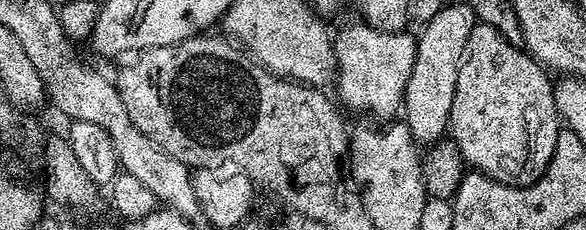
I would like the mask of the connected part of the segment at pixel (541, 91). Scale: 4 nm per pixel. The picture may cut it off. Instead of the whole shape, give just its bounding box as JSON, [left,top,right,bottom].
[448,23,562,186]

